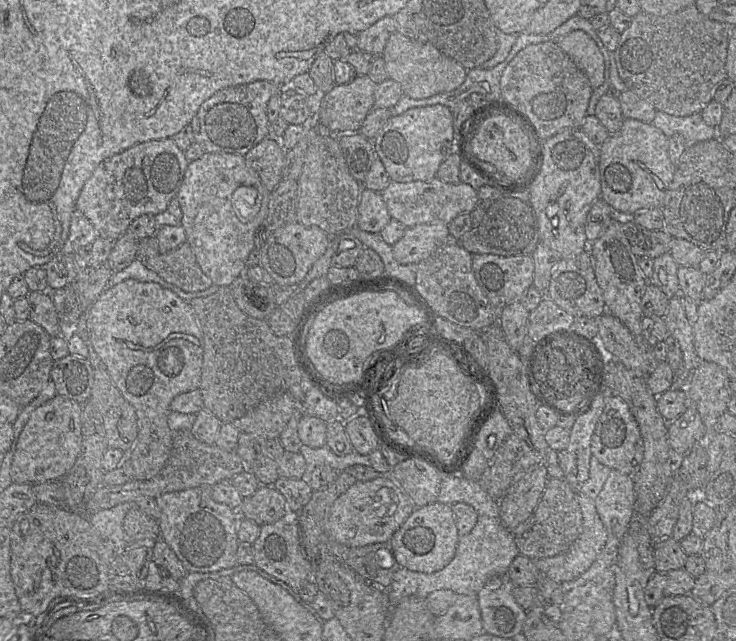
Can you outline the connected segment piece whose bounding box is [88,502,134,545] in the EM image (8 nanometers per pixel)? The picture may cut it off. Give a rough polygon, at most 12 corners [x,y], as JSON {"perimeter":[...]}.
{"perimeter":[[123,502],[88,519],[103,538],[125,541],[124,517],[133,505]]}

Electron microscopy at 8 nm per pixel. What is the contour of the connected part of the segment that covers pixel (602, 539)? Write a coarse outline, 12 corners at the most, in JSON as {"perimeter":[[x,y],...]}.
{"perimeter":[[575,492],[582,530],[566,552],[534,560],[542,577],[575,580],[596,560],[607,532],[594,499]]}

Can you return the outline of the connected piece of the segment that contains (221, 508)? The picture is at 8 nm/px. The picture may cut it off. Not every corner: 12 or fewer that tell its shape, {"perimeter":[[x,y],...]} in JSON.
{"perimeter":[[211,486],[155,500],[187,572],[237,564],[240,515]]}

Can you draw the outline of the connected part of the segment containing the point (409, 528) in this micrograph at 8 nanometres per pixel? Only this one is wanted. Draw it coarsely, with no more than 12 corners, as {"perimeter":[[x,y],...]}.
{"perimeter":[[451,505],[415,508],[391,538],[401,567],[432,573],[459,539]]}

